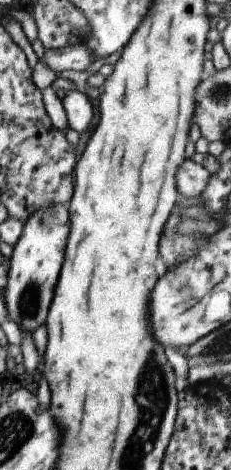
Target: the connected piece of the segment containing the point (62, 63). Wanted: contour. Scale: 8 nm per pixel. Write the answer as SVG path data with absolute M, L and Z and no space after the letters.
M83 43L63 47L63 49L46 49L40 59L43 65L51 71L63 71L63 69L73 69L74 71L85 71L93 61L93 53L87 49Z

